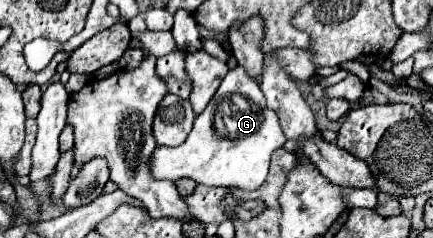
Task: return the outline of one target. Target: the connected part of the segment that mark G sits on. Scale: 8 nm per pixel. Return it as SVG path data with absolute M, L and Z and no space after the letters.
M236 66L226 74L204 112L196 116L186 142L176 148L158 146L152 152L150 176L154 180L176 182L180 178L190 178L204 186L256 190L268 176L272 152L282 148L286 140L278 116L266 108L258 82L248 76L242 66Z

